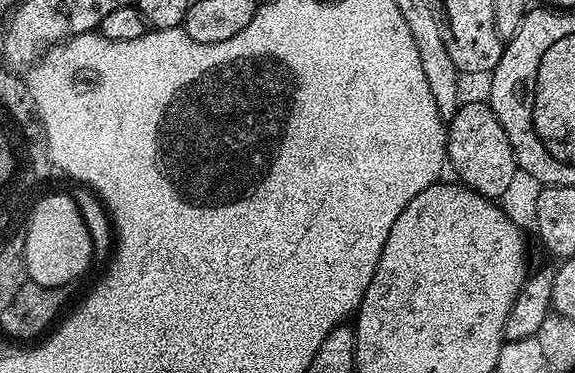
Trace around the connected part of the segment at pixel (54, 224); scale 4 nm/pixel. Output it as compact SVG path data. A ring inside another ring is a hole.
M52 191L35 208L31 236L27 236L25 259L29 278L41 286L71 284L93 261L91 235L83 221L77 202L66 191Z

